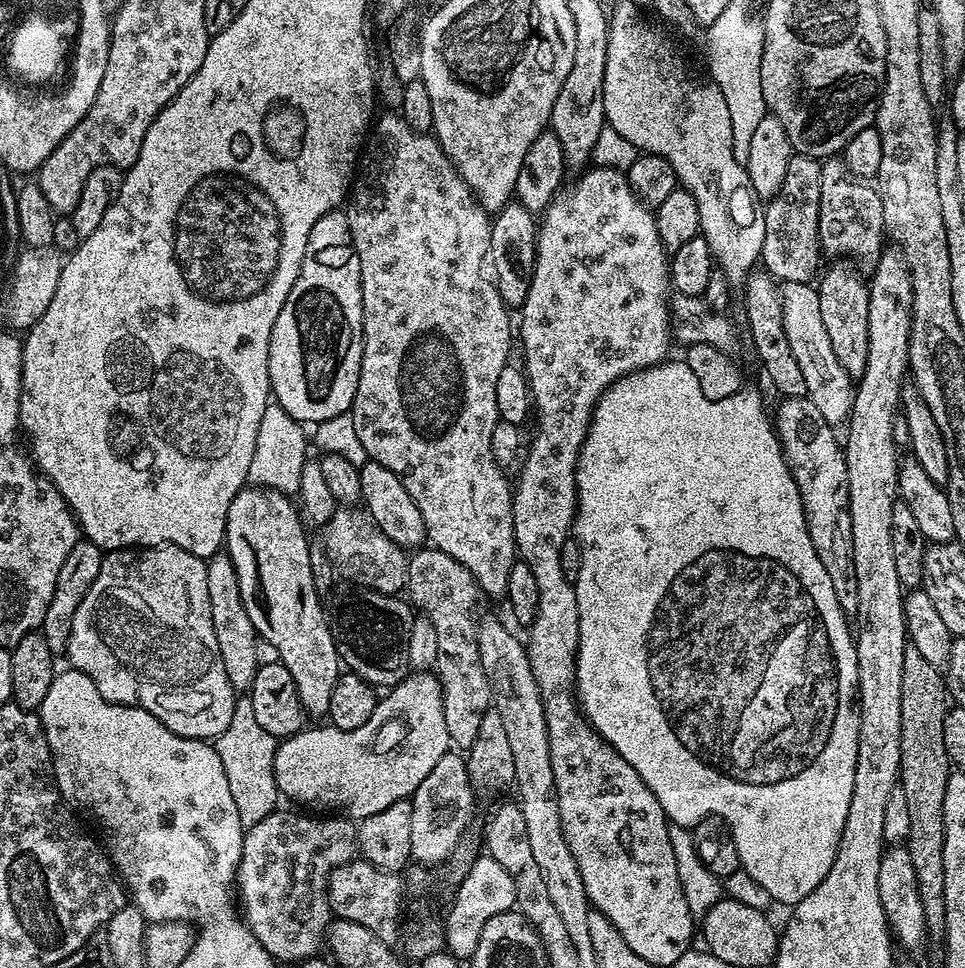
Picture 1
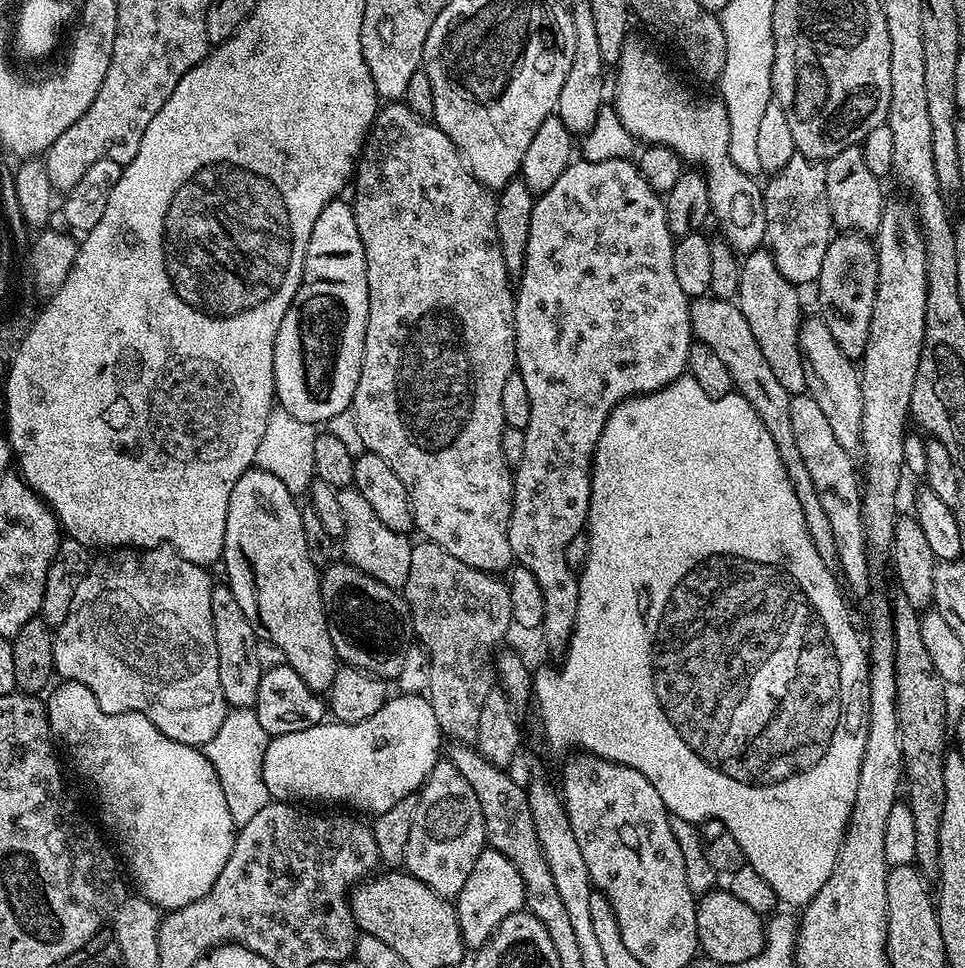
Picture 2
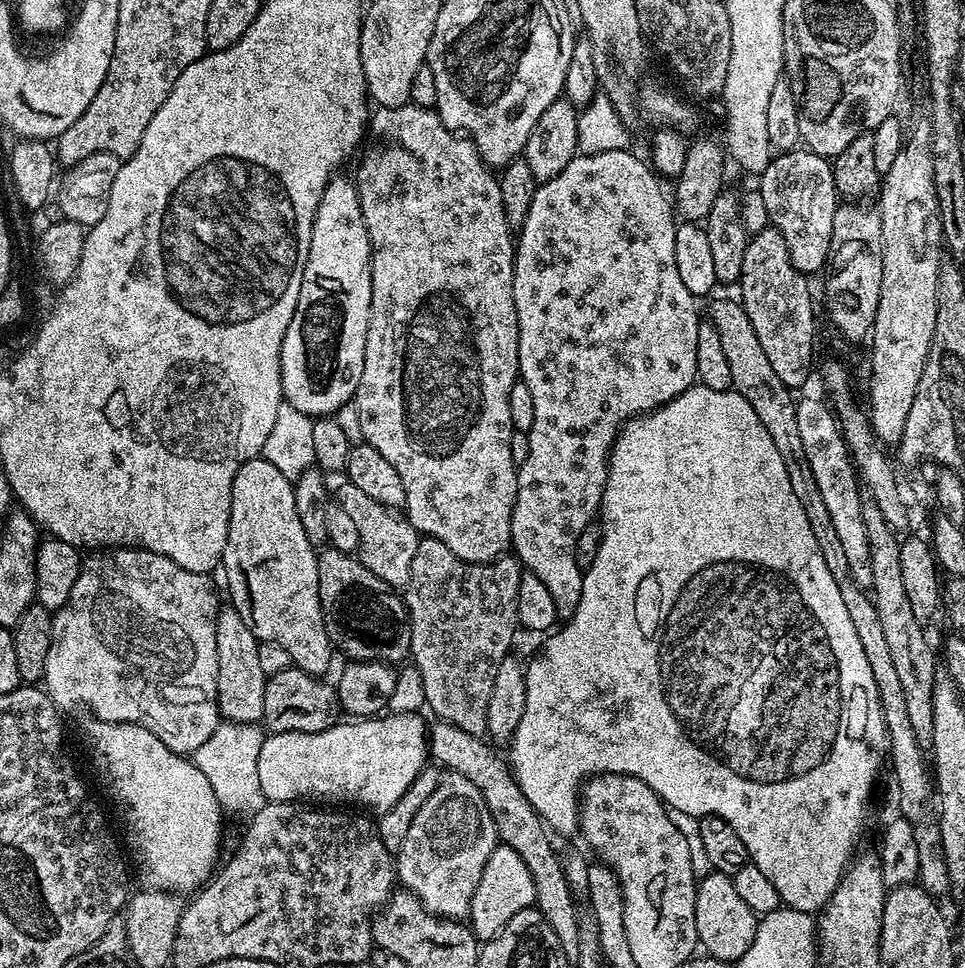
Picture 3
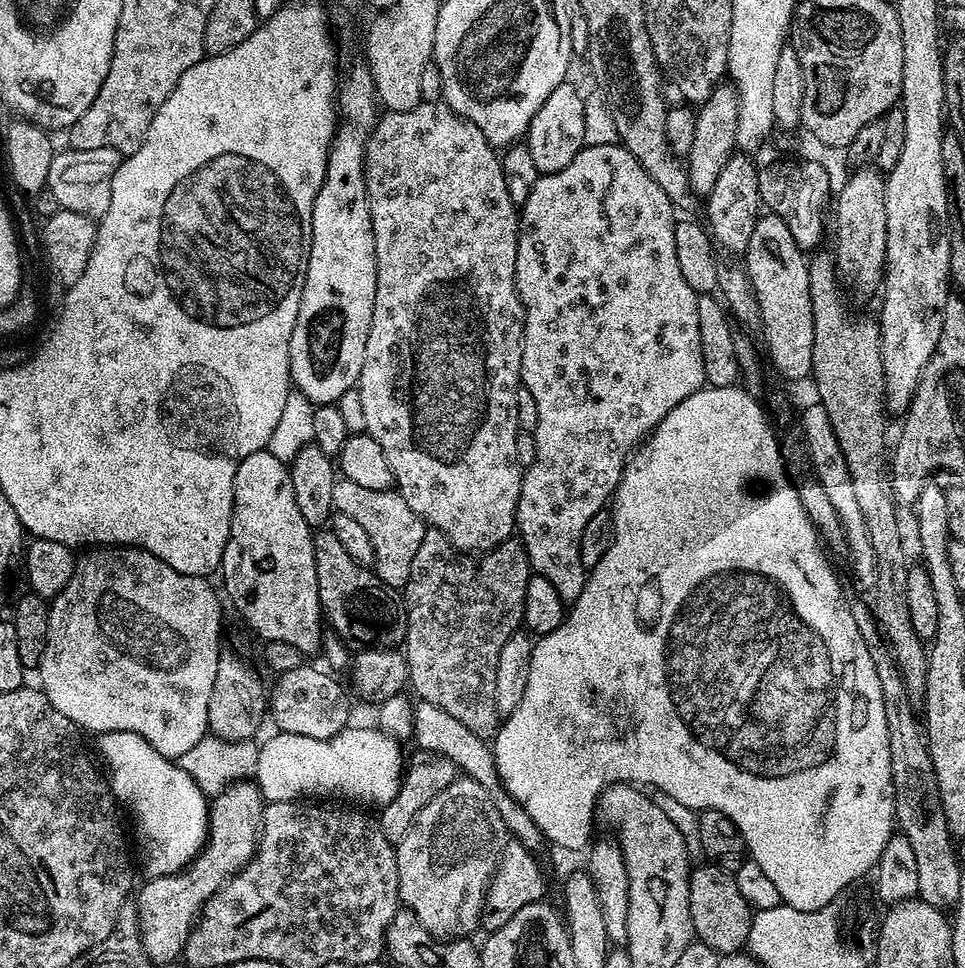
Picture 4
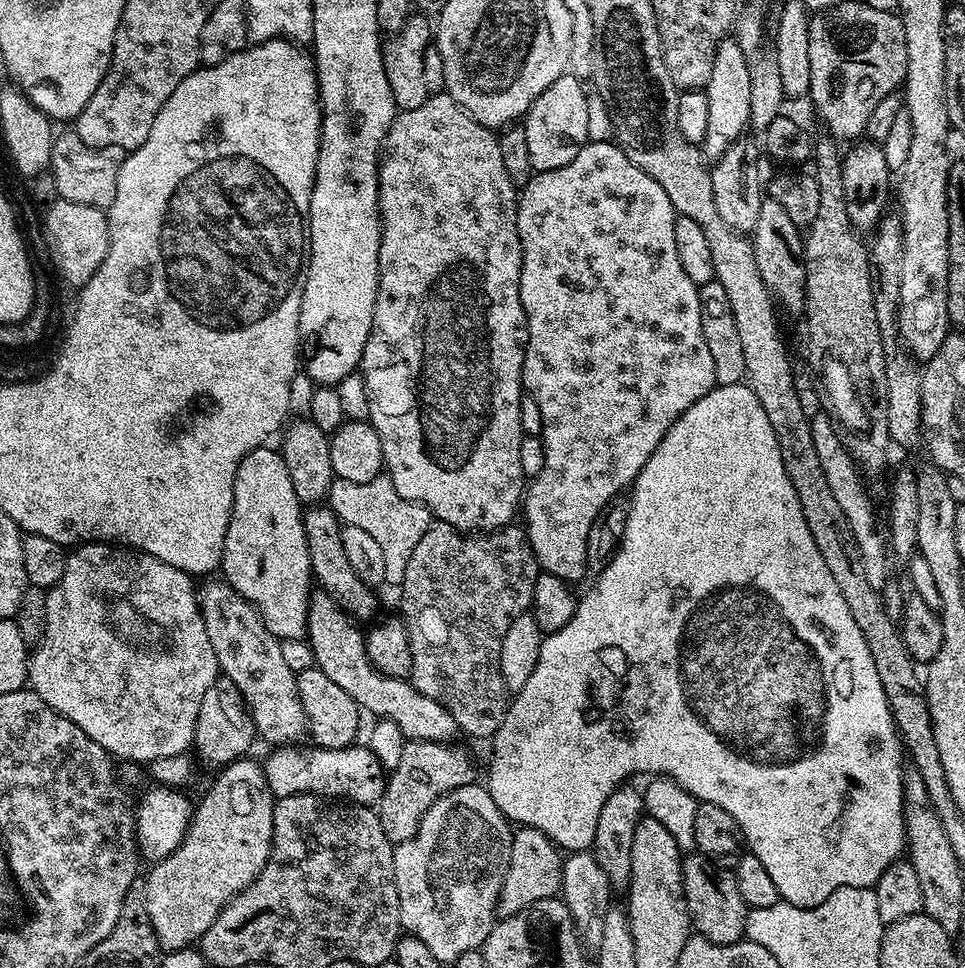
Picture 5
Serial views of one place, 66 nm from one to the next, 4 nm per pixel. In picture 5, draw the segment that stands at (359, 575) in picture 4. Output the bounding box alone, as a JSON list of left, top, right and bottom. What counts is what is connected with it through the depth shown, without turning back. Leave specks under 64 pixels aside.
[303,506,380,622]

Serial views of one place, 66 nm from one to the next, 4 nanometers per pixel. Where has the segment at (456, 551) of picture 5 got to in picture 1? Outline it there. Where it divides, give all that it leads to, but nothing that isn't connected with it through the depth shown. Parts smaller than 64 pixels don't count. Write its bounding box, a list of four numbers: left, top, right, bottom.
[406,546,492,749]

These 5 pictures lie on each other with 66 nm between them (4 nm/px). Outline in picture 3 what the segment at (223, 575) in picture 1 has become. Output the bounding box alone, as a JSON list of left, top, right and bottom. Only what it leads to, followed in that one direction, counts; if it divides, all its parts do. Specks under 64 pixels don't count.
[216,606,266,724]

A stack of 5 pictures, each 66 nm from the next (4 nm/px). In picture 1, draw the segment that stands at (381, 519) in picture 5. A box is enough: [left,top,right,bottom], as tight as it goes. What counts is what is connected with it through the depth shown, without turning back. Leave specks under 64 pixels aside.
[322,506,408,594]

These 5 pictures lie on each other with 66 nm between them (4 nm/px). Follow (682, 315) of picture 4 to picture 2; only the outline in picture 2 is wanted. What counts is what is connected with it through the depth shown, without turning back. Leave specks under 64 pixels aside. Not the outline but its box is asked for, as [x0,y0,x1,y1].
[508,158,694,649]

